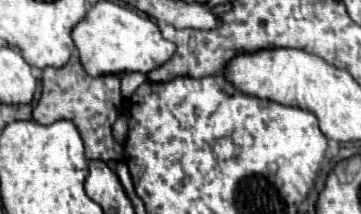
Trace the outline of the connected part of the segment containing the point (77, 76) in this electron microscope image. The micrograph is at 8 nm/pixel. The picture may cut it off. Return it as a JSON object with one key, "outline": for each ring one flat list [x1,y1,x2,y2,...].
{"outline":[[77,55,69,59,69,63,61,69,43,69,41,73,43,93,39,103,33,107,33,119,41,125,51,125,59,119,69,119,75,123,83,145,85,145,85,157,87,159,99,159,99,161,119,161,123,159,123,145,119,145,113,139,113,123,119,115,121,105,121,81,119,75,101,75,101,77,89,77,85,69,81,67,81,61]]}

